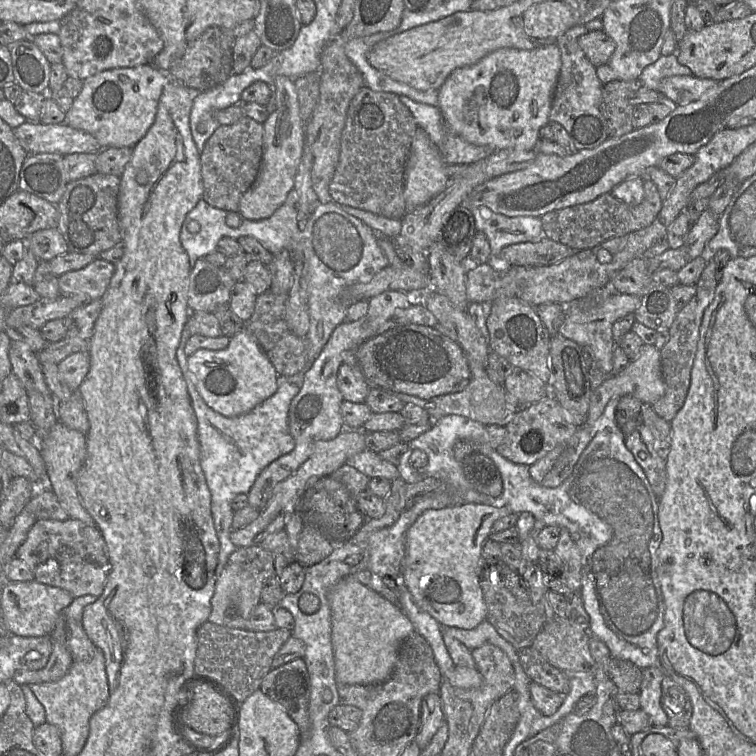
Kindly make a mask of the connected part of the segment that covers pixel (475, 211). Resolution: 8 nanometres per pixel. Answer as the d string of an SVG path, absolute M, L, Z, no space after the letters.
M466 200L461 205L472 212L476 231L486 235L490 244L491 255L494 257L497 257L501 250L507 246L538 242L544 237L541 218L531 216L507 217L494 213L486 206L471 206Z

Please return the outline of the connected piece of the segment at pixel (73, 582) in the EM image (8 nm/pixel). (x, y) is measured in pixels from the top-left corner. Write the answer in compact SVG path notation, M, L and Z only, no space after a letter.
M71 518L63 521L37 520L29 530L25 541L18 548L16 557L30 567L35 581L64 589L74 598L85 595L99 597L103 593L110 570L107 546L99 528Z

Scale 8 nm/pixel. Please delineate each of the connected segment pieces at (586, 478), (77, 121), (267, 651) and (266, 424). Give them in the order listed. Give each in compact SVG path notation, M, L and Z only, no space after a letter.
M613 397L609 400L602 415L597 421L596 434L580 455L576 465L574 466L572 474L558 487L548 488L541 486L540 484L535 482L530 476L528 465L514 463L499 454L490 446L475 445L475 450L488 456L494 462L502 477L503 491L500 496L495 498L492 503L492 506L508 506L511 511L516 514L519 514L521 512L530 512L535 517L539 526L554 525L560 528L566 528L569 531L571 538L573 539L583 556L580 596L582 598L584 608L590 617L590 635L593 635L594 637L598 638L606 644L610 651L611 657L631 661L637 667L644 670L646 668L658 665L657 635L664 625L665 605L661 591L661 586L657 577L657 550L662 540L662 533L658 520L658 498L653 492L643 469L636 462L633 454L627 449L625 445L626 437L623 435L621 428L617 425L615 421L615 410L619 398L620 397Z
M153 64L99 72L83 81L80 94L66 112L64 124L89 133L102 149L133 148L154 123L160 96L169 80L168 74Z
M207 621L198 629L197 637L194 672L210 676L238 703L241 703L260 688L263 678L272 669L274 656L292 637L292 632L281 628L267 632L255 632L228 628Z
M187 322L177 348L177 360L197 417L200 462L211 492L211 513L220 542L215 569L217 579L226 566L229 556L238 548L230 540L233 531L233 499L239 494L248 494L258 475L270 463L288 454L295 447L295 440L289 430L288 413L291 401L300 392L301 387L289 382L281 383L278 375L278 389L274 395L246 414L236 417L223 416L207 405L197 389L193 373L189 369L188 356L185 354L186 342L190 336Z

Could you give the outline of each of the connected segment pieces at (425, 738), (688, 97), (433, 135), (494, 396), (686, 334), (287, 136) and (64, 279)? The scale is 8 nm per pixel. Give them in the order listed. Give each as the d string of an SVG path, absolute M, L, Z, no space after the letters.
M439 692L427 695L421 705L419 730L414 742L422 750L431 741L444 721L442 700Z
M694 75L671 76L660 82L658 92L676 105L685 105L700 99L704 93L717 83L716 80L698 78Z
M398 95L400 101L410 110L417 127L422 128L430 137L431 141L436 145L441 145L444 141L446 133L446 123L443 119L441 111L438 107L415 102L404 95Z
M468 358L468 364L471 372L469 384L459 392L454 392L445 395L439 395L430 399L421 399L419 397L405 394L397 391L387 391L405 403L413 403L424 408L431 416L432 420L437 420L446 415L461 415L480 422L483 425L494 425L503 423L512 417L520 408L513 404L510 397L507 395L504 386L494 383L486 372L486 366Z
M713 255L706 256L706 266L696 284L697 292L688 304L678 311L674 322L669 328L669 340L660 350L661 370L665 383L665 394L662 398L653 403L652 407L660 417L669 423L681 409L686 399L690 386L691 369L697 350L703 314L705 309L712 302L716 286L721 278L721 272L717 270L717 265L714 261Z
M279 75L272 85L276 108L264 122L263 155L257 178L242 195L239 213L247 220L269 218L285 201L287 194L293 189L295 175L301 160L305 127L300 117L298 95L294 79Z
M98 257L84 268L58 278L61 295L77 299L83 305L101 299L114 272L114 264Z

